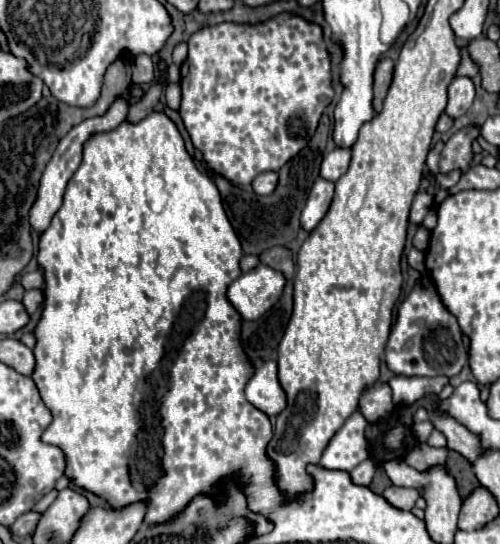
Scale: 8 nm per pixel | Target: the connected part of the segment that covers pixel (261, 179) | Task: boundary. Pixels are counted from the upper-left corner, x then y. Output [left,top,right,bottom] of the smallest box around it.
[251,172,277,194]

